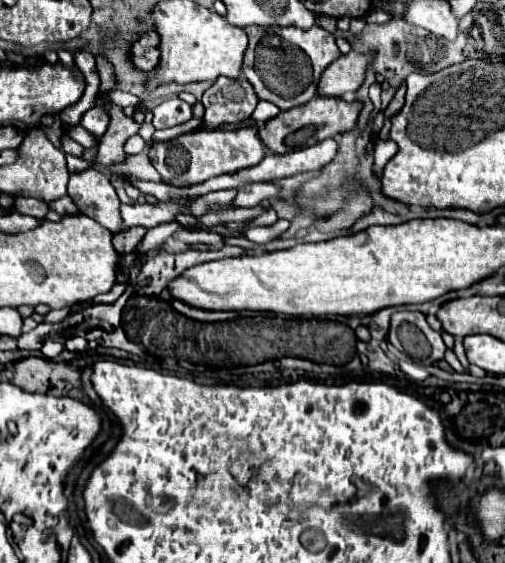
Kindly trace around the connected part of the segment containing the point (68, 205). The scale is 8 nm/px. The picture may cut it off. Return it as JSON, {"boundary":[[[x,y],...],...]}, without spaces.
{"boundary":[[[63,196],[63,198],[55,200],[55,202],[49,202],[49,208],[51,208],[53,212],[61,214],[61,216],[77,214],[77,212],[79,212],[79,208],[77,208],[77,204],[71,200],[71,196]]]}

